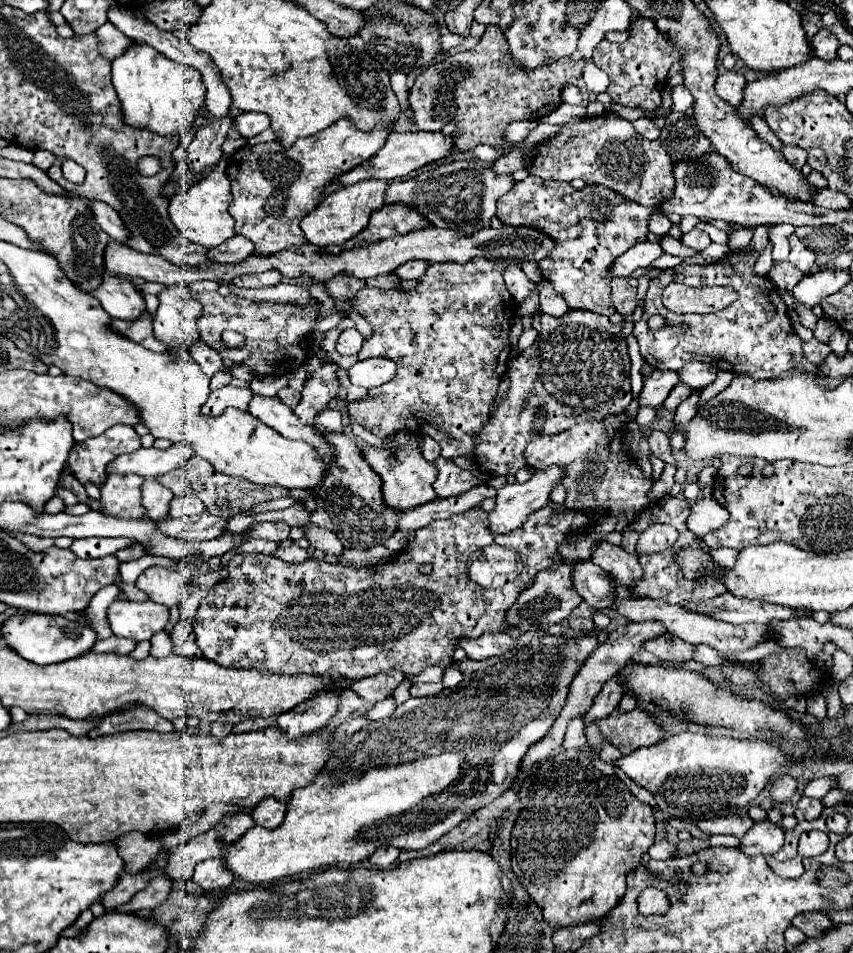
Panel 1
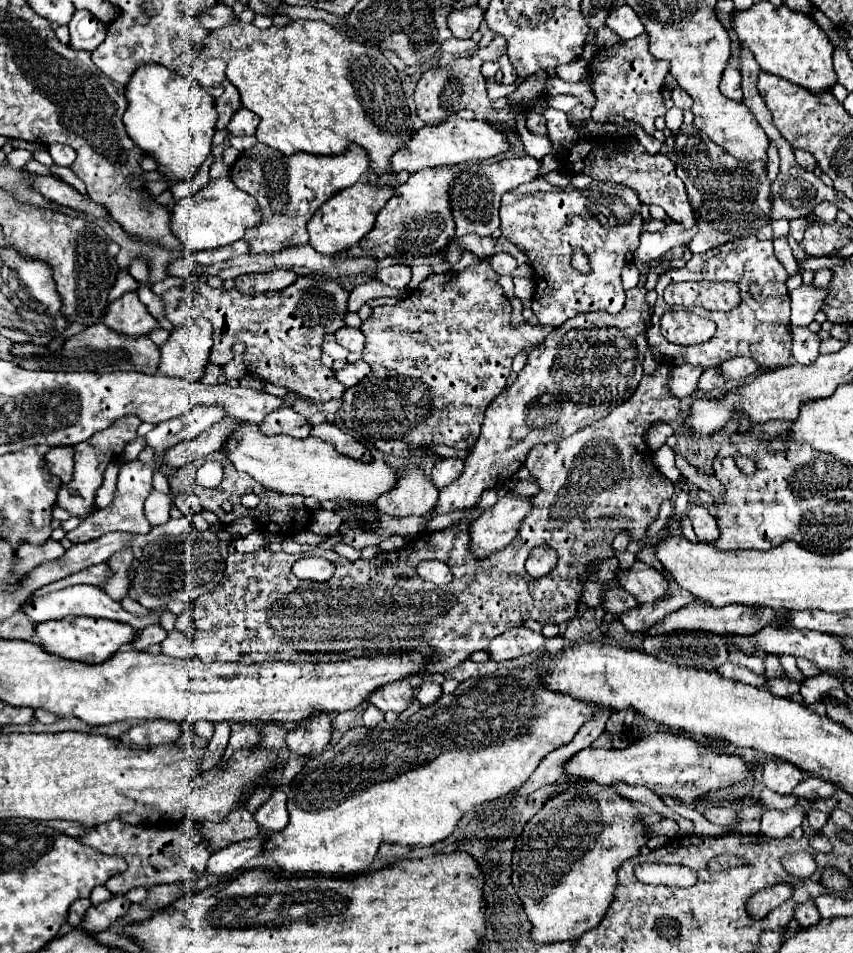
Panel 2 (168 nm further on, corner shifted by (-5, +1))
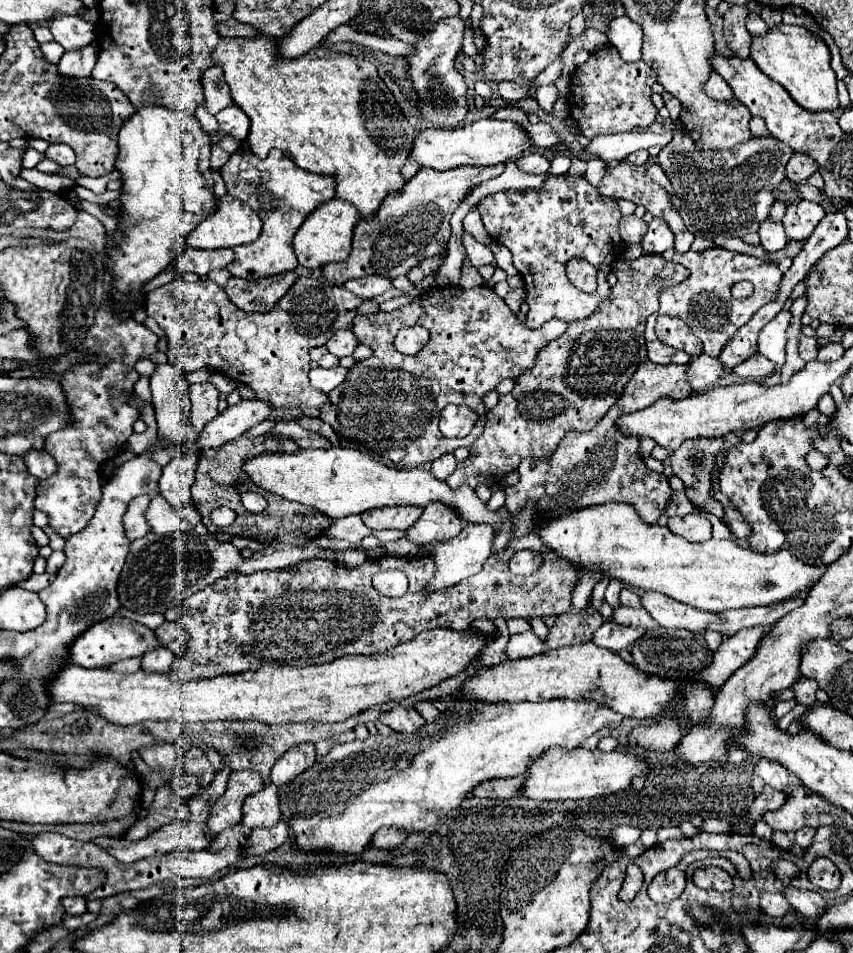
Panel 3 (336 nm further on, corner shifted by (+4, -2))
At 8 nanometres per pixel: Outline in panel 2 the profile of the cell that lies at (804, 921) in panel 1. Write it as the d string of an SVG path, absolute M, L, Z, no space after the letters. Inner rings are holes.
M808 900L808 902L802 902L802 904L796 906L796 910L794 910L794 918L800 922L802 928L806 928L806 926L816 924L816 922L820 920L820 914L818 914L816 906Z

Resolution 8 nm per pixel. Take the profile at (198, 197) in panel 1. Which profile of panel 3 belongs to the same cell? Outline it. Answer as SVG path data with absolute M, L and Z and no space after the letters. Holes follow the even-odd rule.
M225 195L217 199L215 213L211 213L199 227L187 235L187 247L195 249L223 249L251 243L261 233L261 219L239 199Z

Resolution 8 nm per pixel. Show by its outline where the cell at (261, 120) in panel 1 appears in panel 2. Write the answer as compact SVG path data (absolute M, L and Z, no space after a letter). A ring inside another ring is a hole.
M240 108L232 120L228 122L228 132L232 136L252 136L256 132L256 126L258 126L258 116L246 108Z

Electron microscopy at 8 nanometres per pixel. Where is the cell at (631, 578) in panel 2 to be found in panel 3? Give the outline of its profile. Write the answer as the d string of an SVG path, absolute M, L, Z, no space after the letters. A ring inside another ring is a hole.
M643 591L641 605L661 627L677 627L703 633L711 623L719 619L709 611L697 611L695 607L669 599L657 591Z

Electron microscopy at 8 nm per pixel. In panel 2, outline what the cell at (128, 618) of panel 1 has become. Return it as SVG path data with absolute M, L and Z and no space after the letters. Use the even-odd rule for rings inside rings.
M80 584L80 586L70 586L66 590L60 590L60 592L50 592L50 594L44 594L44 596L36 596L32 598L30 602L26 602L22 606L22 612L34 622L34 624L40 624L40 622L48 622L48 620L62 620L66 616L92 616L92 618L108 618L108 620L118 620L118 622L124 622L124 624L130 624L132 628L138 628L138 630L144 630L146 626L150 624L156 624L160 620L160 614L158 612L152 612L144 618L136 618L132 614L128 614L118 602L114 602L110 596L106 596L98 586L88 586L88 584Z

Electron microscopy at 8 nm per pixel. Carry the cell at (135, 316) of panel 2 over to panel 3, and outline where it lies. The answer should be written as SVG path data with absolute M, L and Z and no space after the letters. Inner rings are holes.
M113 305L99 309L95 323L81 345L81 349L95 353L99 361L73 367L73 371L61 377L75 425L49 435L47 451L57 459L57 473L51 479L37 483L35 497L35 509L47 513L49 525L61 537L81 531L95 515L95 507L101 499L101 463L111 459L127 443L133 433L133 423L139 419L139 411L121 399L121 391L133 391L133 385L139 379L133 369L137 359L157 351L159 337L153 331L133 317L117 319L119 315L115 313L117 309Z

